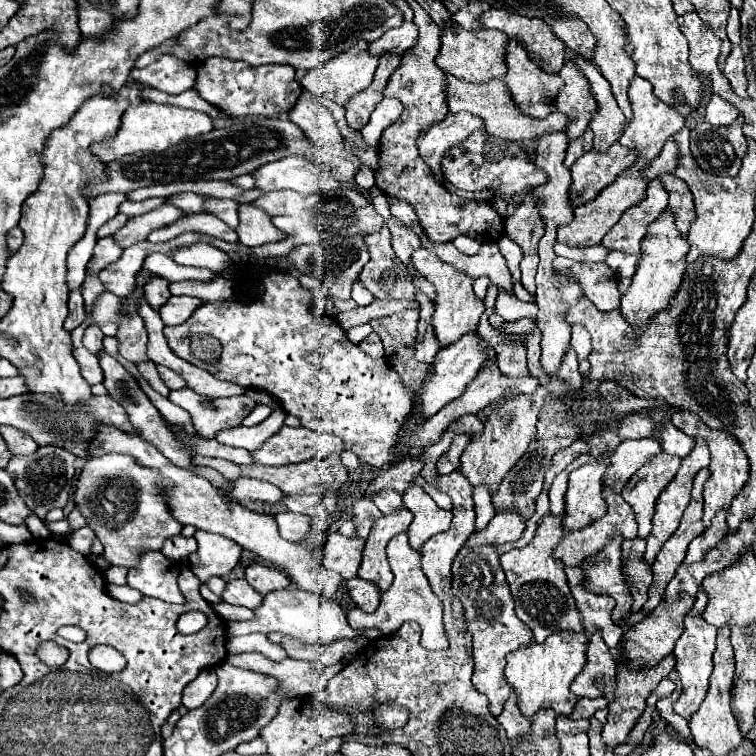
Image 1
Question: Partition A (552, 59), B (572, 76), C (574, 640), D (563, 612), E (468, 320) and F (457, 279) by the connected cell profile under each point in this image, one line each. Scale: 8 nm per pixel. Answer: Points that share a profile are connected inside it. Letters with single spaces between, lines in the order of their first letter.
A
B
C
D
E F

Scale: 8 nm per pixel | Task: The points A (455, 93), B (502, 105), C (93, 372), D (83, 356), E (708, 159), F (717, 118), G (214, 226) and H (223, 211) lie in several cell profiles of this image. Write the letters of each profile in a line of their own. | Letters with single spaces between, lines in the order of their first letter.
A B
C D
E
F
G
H

